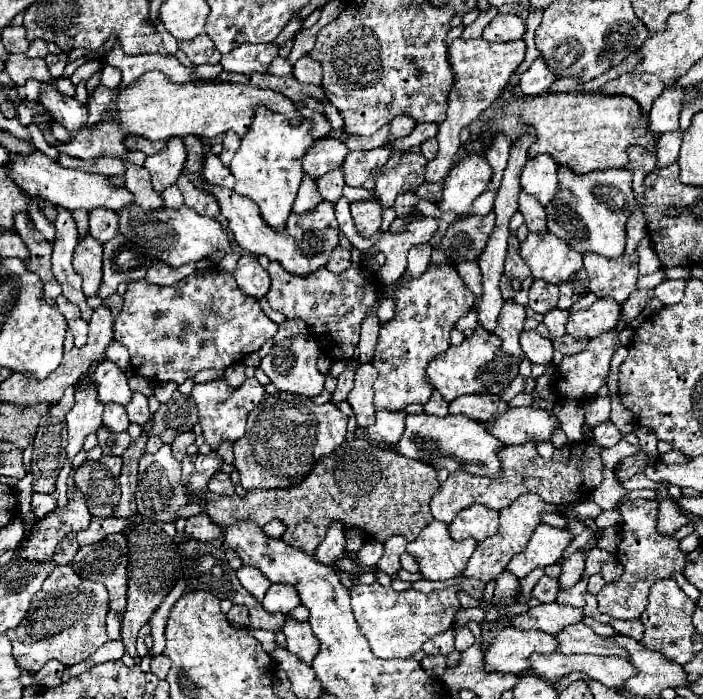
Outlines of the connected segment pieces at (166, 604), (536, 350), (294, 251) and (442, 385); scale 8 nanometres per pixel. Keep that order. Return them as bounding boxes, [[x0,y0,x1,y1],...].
[[150,579,187,656],[520,330,554,364],[192,178,338,276],[426,326,518,402]]

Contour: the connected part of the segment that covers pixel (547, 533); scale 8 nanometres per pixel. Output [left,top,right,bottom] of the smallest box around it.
[508,524,572,578]

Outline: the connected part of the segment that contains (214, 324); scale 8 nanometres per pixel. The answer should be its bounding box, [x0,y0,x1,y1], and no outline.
[114,270,278,382]

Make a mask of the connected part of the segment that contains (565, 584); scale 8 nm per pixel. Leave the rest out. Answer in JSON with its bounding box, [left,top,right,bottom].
[558,550,584,590]

